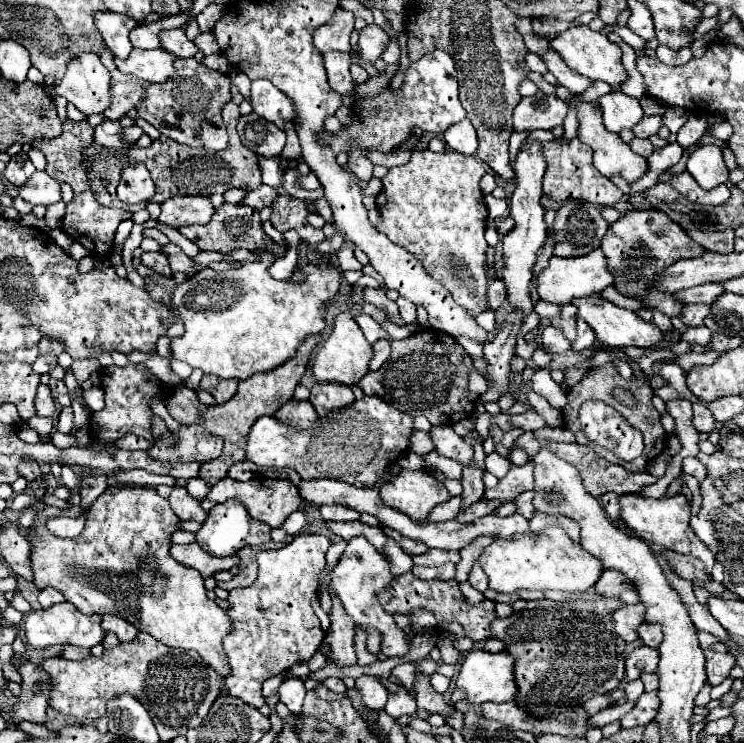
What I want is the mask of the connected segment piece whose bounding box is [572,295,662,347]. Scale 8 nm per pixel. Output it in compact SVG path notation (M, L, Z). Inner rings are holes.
M590 295L590 297L578 297L578 299L572 299L572 305L576 305L576 309L578 309L576 315L582 317L594 329L596 339L602 345L608 345L608 347L626 347L626 345L652 347L662 337L660 329L654 323L648 323L642 317L638 317L634 311L616 307L616 305L612 305L610 301L606 301L602 297L594 297L594 295Z

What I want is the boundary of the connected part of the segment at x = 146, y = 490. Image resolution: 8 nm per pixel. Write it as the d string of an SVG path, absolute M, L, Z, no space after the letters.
M108 487L92 505L88 511L88 519L84 525L84 531L74 539L60 539L52 535L46 529L46 521L56 515L70 515L78 517L78 507L72 509L58 509L58 507L46 507L40 511L38 519L34 521L36 529L36 541L30 541L32 545L32 569L34 569L34 585L38 589L44 589L48 585L62 589L66 601L76 605L86 615L98 613L116 613L130 621L138 631L146 631L148 635L156 637L158 641L164 641L172 647L182 649L194 649L200 653L200 657L206 661L206 665L212 665L222 677L228 675L228 659L222 649L222 637L228 635L232 629L232 623L224 609L220 609L214 601L206 597L204 579L194 569L188 569L176 561L172 561L168 549L170 541L168 537L178 529L178 517L172 513L168 501L160 497L150 487Z

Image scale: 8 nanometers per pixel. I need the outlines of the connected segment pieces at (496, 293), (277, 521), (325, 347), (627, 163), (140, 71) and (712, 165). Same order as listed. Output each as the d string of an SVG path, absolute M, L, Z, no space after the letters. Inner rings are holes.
M500 279L490 283L486 299L488 299L488 309L492 309L492 311L496 311L504 303L504 283Z
M254 475L250 481L236 481L230 477L224 477L222 481L218 481L216 485L210 487L206 499L214 501L214 503L224 503L228 499L238 499L248 513L252 515L252 519L266 523L270 527L282 527L284 521L288 519L290 513L298 511L302 505L302 497L296 491L296 485L292 485L290 481L282 481L282 479L268 479L264 475Z
M340 313L334 317L334 329L330 337L322 343L322 347L312 357L310 371L320 383L340 383L340 385L354 387L368 373L370 357L372 357L372 345L366 341L362 329L356 325L350 313Z
M572 97L568 103L574 103L578 107L578 121L580 121L580 127L578 127L578 135L580 135L580 141L588 143L592 149L594 149L594 167L608 179L612 177L622 177L624 181L628 181L630 185L634 185L638 179L642 179L646 173L648 173L648 161L640 155L636 155L616 133L608 133L604 129L604 123L602 123L602 117L600 113L594 109L592 103L588 101L580 101L578 97Z
M132 49L126 61L114 59L116 67L124 73L132 73L148 83L164 83L176 75L176 57L166 49Z
M718 145L698 147L688 159L688 173L702 189L712 189L720 183L726 183L728 169L722 159L722 149Z

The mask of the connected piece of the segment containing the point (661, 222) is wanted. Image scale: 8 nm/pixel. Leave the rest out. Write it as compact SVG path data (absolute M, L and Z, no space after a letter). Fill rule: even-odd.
M632 209L622 213L620 219L608 227L608 233L602 239L600 249L606 255L610 273L614 275L616 291L626 297L634 297L644 307L658 309L668 317L678 317L682 311L682 303L676 299L676 293L662 291L656 287L660 273L664 273L670 265L674 265L680 259L704 255L704 249L698 243L694 243L678 223L674 223L666 213L656 209L650 211ZM642 291L648 293L640 295Z

